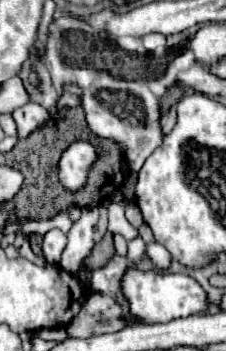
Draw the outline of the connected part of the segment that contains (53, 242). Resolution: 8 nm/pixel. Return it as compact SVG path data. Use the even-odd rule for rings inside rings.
M58 228L48 230L44 234L44 242L42 242L42 250L44 250L46 262L56 264L60 260L60 256L62 256L64 246L66 246L66 234L62 230L58 230Z

